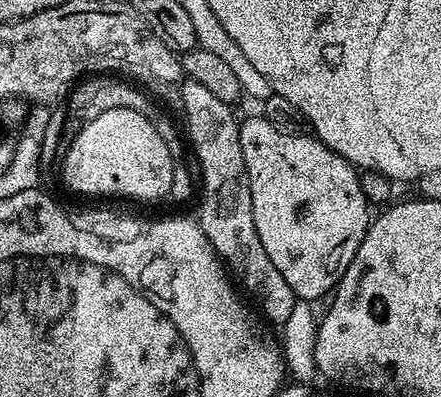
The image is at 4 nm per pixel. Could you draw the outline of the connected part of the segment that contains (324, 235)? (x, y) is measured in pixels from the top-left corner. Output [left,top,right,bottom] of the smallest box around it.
[240,114,370,302]

